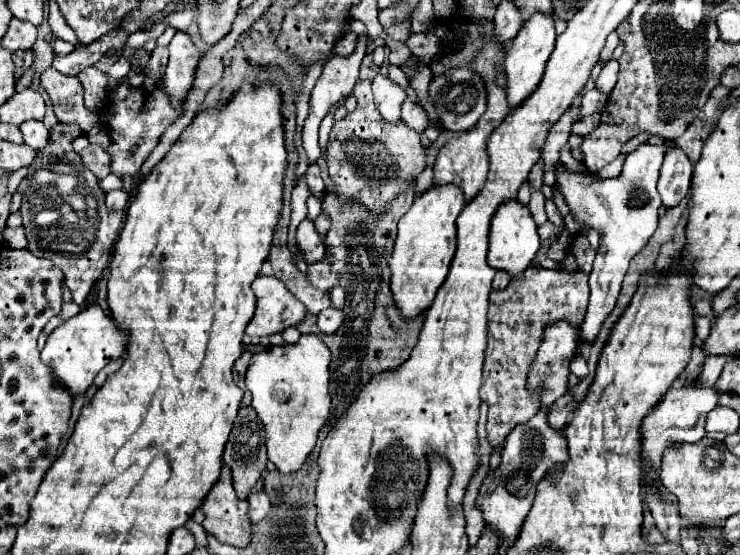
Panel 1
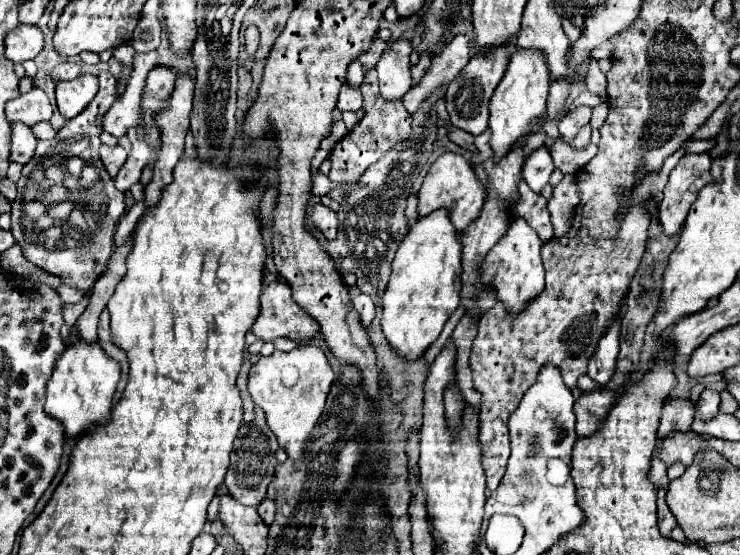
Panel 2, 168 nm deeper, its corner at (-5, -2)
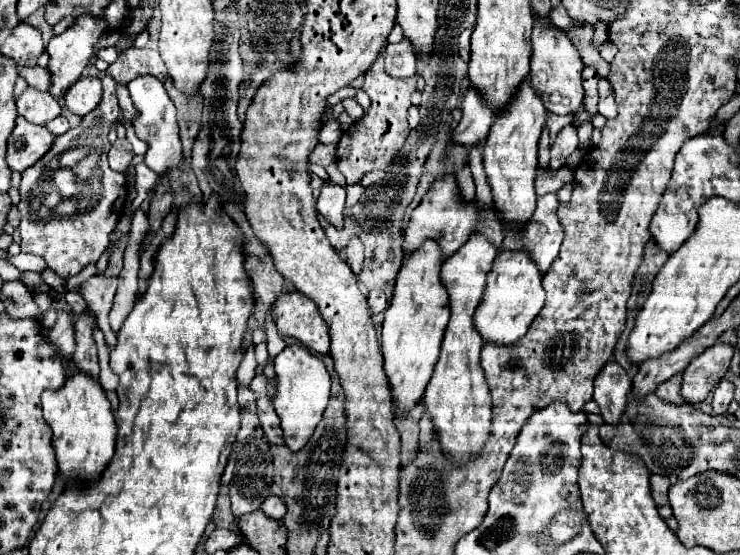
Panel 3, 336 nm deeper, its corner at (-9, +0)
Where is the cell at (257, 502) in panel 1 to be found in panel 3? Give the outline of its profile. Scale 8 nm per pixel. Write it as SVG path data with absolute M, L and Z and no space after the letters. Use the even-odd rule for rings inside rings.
M268 496L262 504L262 510L264 510L264 514L268 514L274 520L282 520L286 514L286 506L284 506L282 498L278 498L278 496Z

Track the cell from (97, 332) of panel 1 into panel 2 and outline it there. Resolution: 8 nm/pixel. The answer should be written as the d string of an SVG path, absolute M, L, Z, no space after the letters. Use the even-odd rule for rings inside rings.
M76 340L74 344L68 344L54 362L52 378L46 384L44 410L46 414L62 422L66 436L84 434L90 424L108 422L118 380L120 364L110 358L98 342L86 344L86 340Z

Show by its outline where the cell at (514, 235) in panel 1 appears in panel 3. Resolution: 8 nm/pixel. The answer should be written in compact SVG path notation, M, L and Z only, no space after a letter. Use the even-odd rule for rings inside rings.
M500 252L494 260L494 266L488 274L488 284L484 298L474 314L474 328L482 336L486 344L508 346L520 340L532 320L544 306L544 290L542 290L542 274L530 262L526 252Z

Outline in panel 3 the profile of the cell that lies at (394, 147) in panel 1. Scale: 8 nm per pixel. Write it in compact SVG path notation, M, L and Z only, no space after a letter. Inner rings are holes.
M376 60L364 74L362 90L370 98L370 108L366 110L364 118L360 118L348 130L344 130L336 152L338 168L346 176L346 184L360 182L362 176L372 170L388 168L390 162L394 162L394 158L398 156L406 136L410 134L408 108L410 108L410 96L416 90L416 76L404 80L390 78L390 74L386 74L382 66L382 60Z

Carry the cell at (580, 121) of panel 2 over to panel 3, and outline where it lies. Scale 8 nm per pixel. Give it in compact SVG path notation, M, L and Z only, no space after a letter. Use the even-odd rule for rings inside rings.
M566 126L566 128L558 134L558 138L556 138L556 142L554 142L552 150L550 150L550 162L548 162L546 170L554 172L554 170L562 168L562 166L566 164L566 158L568 158L576 148L578 148L576 128Z

